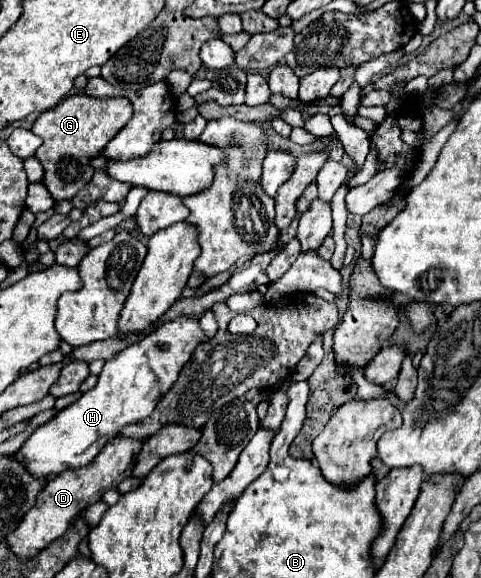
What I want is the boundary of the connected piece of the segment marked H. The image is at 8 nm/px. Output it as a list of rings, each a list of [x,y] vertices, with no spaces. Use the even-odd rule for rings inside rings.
[[[179,315],[161,323],[151,335],[135,341],[109,359],[95,389],[83,393],[79,401],[59,411],[49,423],[37,427],[17,453],[17,459],[21,459],[21,463],[25,461],[29,473],[39,479],[53,479],[61,471],[89,465],[103,445],[119,435],[121,427],[143,421],[151,415],[153,407],[173,387],[181,369],[189,363],[193,351],[207,339],[209,337],[199,327],[199,317]]]

